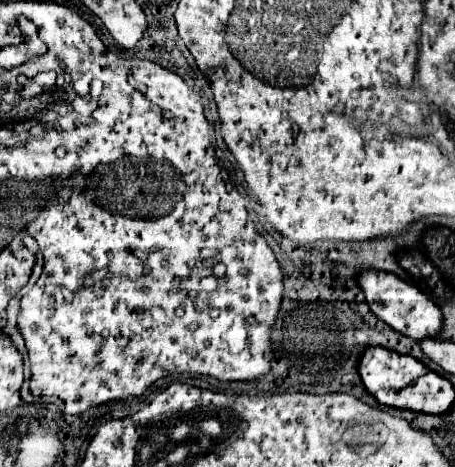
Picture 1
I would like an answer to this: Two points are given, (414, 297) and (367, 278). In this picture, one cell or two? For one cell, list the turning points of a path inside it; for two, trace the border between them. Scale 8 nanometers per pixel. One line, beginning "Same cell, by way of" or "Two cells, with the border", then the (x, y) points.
Same cell, by way of (408, 291), (394, 283), (377, 288)

